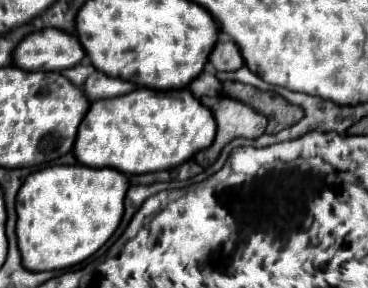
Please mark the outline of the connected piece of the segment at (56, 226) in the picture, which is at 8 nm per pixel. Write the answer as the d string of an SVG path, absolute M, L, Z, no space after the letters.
M53 165L31 173L17 195L17 243L29 271L73 267L115 233L123 217L129 177L111 167Z

